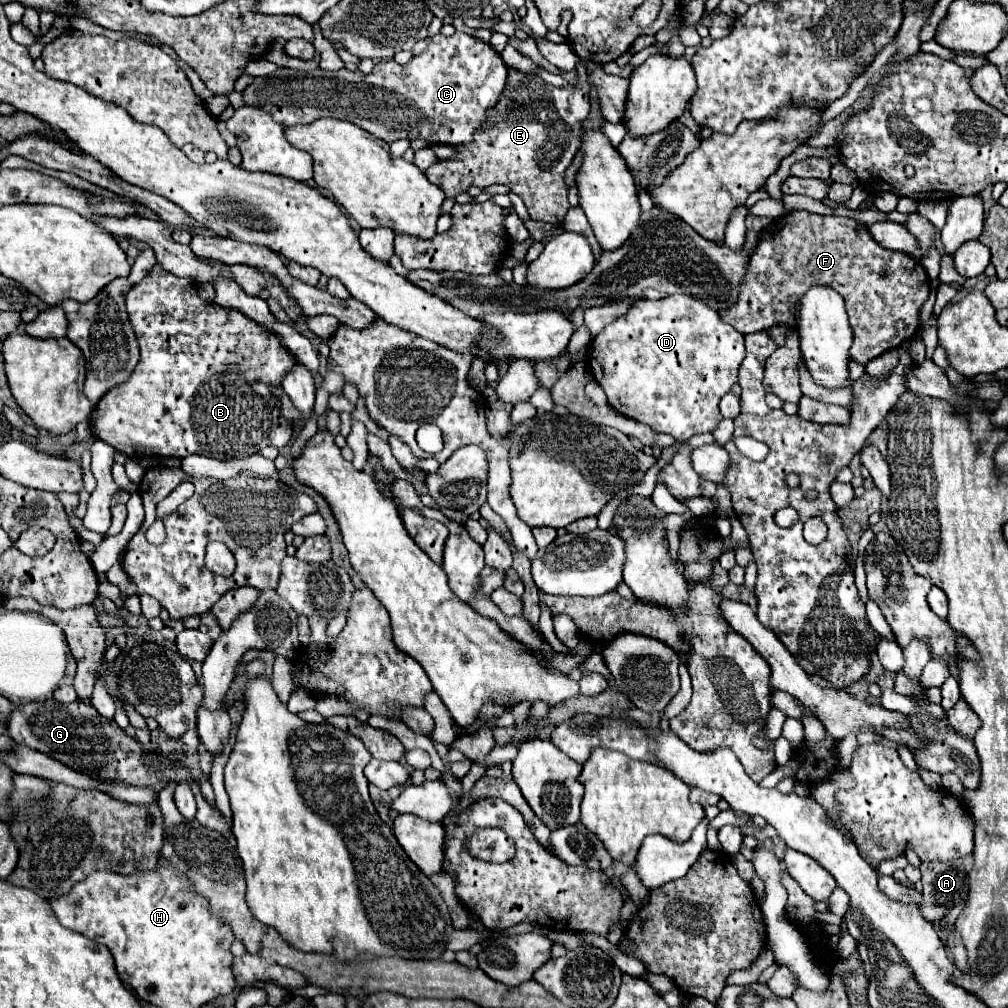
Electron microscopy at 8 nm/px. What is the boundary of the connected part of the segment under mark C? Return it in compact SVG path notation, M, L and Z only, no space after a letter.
M442 33L434 35L428 47L412 57L406 65L398 65L394 59L378 61L374 71L364 75L360 71L348 73L346 69L328 73L328 71L310 71L310 73L278 73L266 77L254 77L254 81L242 91L244 105L262 107L276 123L296 125L296 123L310 123L318 117L334 117L356 123L358 127L370 131L378 139L392 143L398 139L422 139L428 145L462 145L472 143L472 135L478 131L480 123L484 123L484 115L492 109L508 81L508 67L504 65L502 57L484 41L466 35L454 33L446 37Z

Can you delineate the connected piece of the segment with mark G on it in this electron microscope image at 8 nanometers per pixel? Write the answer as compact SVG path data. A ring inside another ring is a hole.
M46 699L46 703L26 703L26 705L16 705L12 715L8 717L8 735L18 743L18 745L26 745L32 747L36 751L46 753L48 757L70 765L78 771L84 771L88 775L100 777L100 779L122 779L130 785L146 785L152 787L156 791L160 791L168 781L188 781L192 787L192 793L196 797L198 803L198 813L196 819L200 821L200 825L214 829L214 831L224 831L226 829L226 821L220 815L220 811L216 807L210 807L202 793L200 787L196 785L196 781L190 777L190 771L180 767L180 763L176 765L176 769L166 769L160 761L160 773L152 773L146 769L142 757L144 751L140 747L140 743L132 737L128 737L114 721L108 721L104 717L98 715L98 711L84 701L74 701L70 705L62 705L56 703L54 699Z

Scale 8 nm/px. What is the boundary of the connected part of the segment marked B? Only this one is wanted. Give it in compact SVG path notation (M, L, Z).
M154 265L154 269L128 291L126 309L142 355L130 379L108 391L92 411L90 427L98 439L134 459L144 455L182 459L198 453L220 461L250 457L268 445L282 449L290 443L292 425L282 415L280 397L272 393L272 387L282 385L282 377L292 371L296 359L282 347L276 333L248 319L238 309L204 301L198 295L196 281L180 279L162 265Z

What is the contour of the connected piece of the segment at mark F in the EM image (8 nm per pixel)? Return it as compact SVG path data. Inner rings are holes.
M790 211L760 231L758 245L740 283L738 301L718 313L724 323L742 335L764 331L768 325L790 325L796 329L800 297L810 285L818 283L836 289L844 297L854 331L850 355L862 365L884 351L896 349L916 333L920 307L930 293L930 279L924 267L908 253L880 247L870 237L868 227L856 219Z

